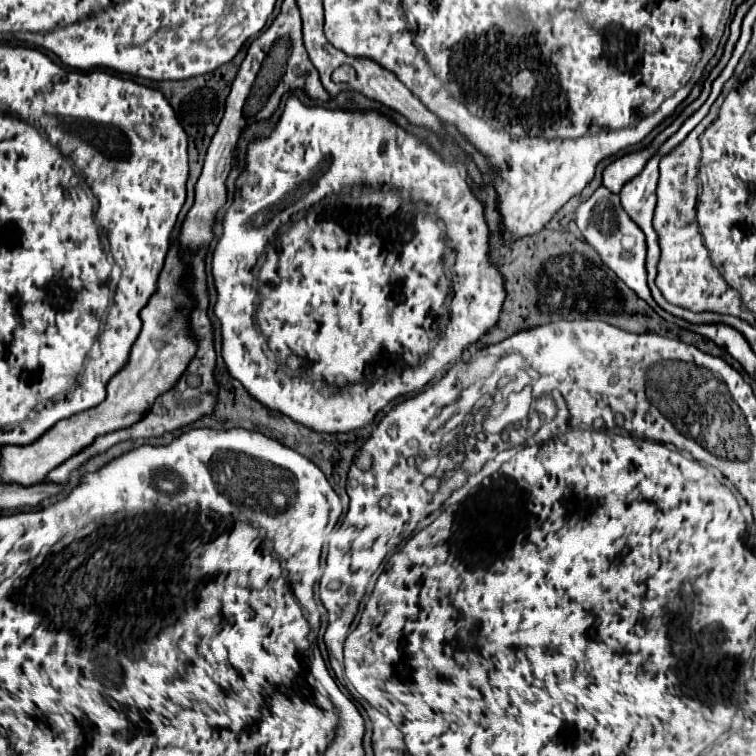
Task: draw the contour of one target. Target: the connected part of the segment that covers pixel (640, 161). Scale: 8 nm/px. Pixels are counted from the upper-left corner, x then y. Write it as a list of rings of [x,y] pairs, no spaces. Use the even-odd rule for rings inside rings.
[[[655,141],[635,153],[627,153],[623,157],[619,157],[617,161],[613,161],[605,171],[603,171],[603,185],[613,191],[619,193],[623,189],[623,185],[633,179],[635,175],[639,175],[645,167],[645,163],[655,155]]]

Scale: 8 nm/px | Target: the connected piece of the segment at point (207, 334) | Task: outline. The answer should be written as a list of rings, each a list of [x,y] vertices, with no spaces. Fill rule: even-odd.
[[[193,271],[193,279],[195,283],[191,283],[191,291],[197,299],[197,307],[193,309],[191,313],[191,331],[195,335],[195,339],[199,339],[199,349],[197,349],[197,355],[191,359],[187,371],[181,375],[181,379],[177,381],[177,385],[173,389],[169,389],[167,393],[159,395],[153,409],[149,411],[149,415],[145,415],[145,421],[141,423],[135,423],[133,427],[127,427],[127,429],[121,429],[121,431],[113,431],[109,435],[101,435],[97,437],[85,451],[73,455],[71,459],[67,459],[65,463],[61,463],[57,469],[53,469],[45,481],[67,481],[69,475],[79,469],[83,463],[87,463],[91,457],[99,455],[99,453],[105,453],[111,445],[119,443],[119,441],[127,441],[127,439],[149,439],[149,437],[161,437],[165,431],[175,431],[175,429],[181,429],[185,425],[191,425],[195,423],[197,419],[205,417],[205,415],[211,415],[215,405],[217,405],[217,383],[215,383],[215,377],[213,377],[213,369],[215,369],[215,341],[213,341],[213,323],[209,321],[209,315],[207,315],[207,309],[209,309],[209,291],[207,291],[207,275],[205,271]]]

